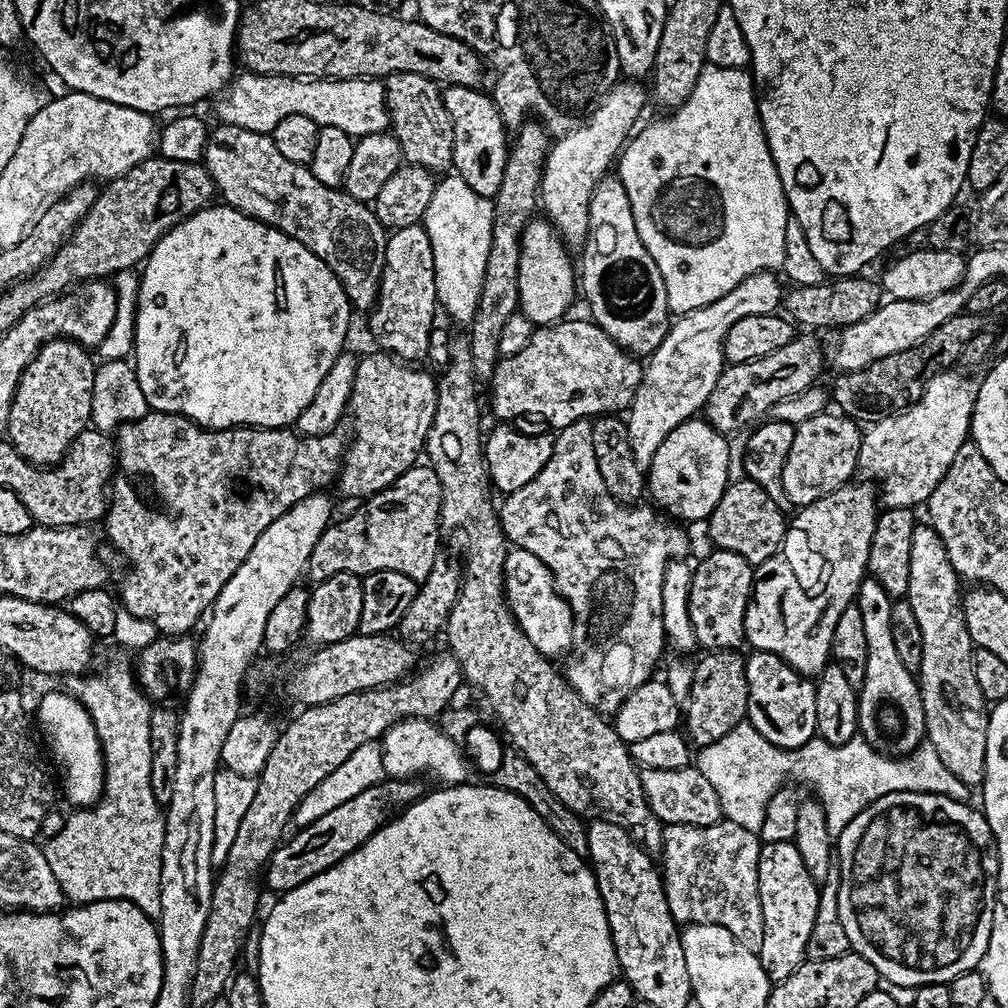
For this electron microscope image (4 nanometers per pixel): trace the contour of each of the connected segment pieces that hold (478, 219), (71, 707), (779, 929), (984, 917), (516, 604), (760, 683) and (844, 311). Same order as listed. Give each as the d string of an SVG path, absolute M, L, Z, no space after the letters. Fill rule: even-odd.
M455 174L445 175L439 181L425 210L422 223L434 256L436 299L439 307L443 311L445 308L456 324L471 325L478 310L480 287L486 274L486 258L490 254L492 215L493 201L474 194L474 190L470 190L470 186L466 186L466 182Z
M61 690L48 692L41 698L36 716L40 719L44 740L64 775L65 798L80 810L95 804L104 791L104 755L88 711L78 703L75 696Z
M761 843L758 862L758 898L762 906L762 946L759 958L768 979L773 982L785 980L806 957L806 942L810 942L810 930L814 930L814 918L818 914L818 902L822 892L818 881L806 870L802 854L798 854L795 843Z
M895 792L878 798L870 806L866 806L853 818L842 830L838 837L838 880L840 889L835 889L834 895L838 898L838 918L842 918L842 927L846 929L846 938L852 943L851 951L856 952L866 962L870 962L876 968L881 977L885 976L888 984L897 984L907 988L919 988L921 984L947 984L958 974L970 972L981 967L984 955L988 953L988 943L992 933L994 922L994 906L996 905L996 883L998 882L998 870L1000 859L996 853L996 839L992 837L992 831L988 825L988 819L984 817L979 807L971 808L971 803L963 800L955 800L942 794L930 794L929 792ZM876 812L886 814L886 836L884 836L884 850L882 850L882 874L848 874L850 868L850 856L852 850L860 838L860 832L866 828L866 824L872 820Z
M513 547L504 560L504 595L508 598L508 606L516 624L538 646L542 655L557 658L574 644L572 635L572 611L556 590L552 580L552 571L546 567L530 550Z
M752 650L747 653L744 665L748 683L747 723L755 726L758 734L776 748L800 748L810 742L817 735L815 683L793 670L778 654Z
M848 274L831 279L827 282L818 284L795 285L786 293L782 301L785 313L801 327L810 326L812 330L820 330L816 328L832 328L831 330L839 330L846 325L852 325L854 322L860 322L862 318L868 317L879 307L884 298L884 291L879 281L874 281L862 274Z

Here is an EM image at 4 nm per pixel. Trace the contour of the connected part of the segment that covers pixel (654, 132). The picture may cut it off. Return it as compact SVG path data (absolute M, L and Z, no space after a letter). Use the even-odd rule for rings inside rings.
M705 63L684 105L665 120L642 128L625 143L618 157L618 178L630 198L638 238L650 250L650 258L666 282L669 313L698 310L730 294L750 274L779 269L790 209L756 108L751 71Z

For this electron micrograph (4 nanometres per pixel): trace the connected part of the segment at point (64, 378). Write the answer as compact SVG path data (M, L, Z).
M57 338L48 340L36 351L36 357L20 375L16 393L8 415L7 439L32 464L51 466L64 458L78 434L89 427L91 400L94 398L94 376L97 365L88 357L89 349L75 340Z

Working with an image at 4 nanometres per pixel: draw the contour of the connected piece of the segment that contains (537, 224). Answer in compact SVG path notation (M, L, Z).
M533 218L524 228L524 239L520 241L520 269L518 270L519 311L534 326L555 324L578 296L578 276L574 271L574 260L568 257L569 249L559 232L544 218Z

